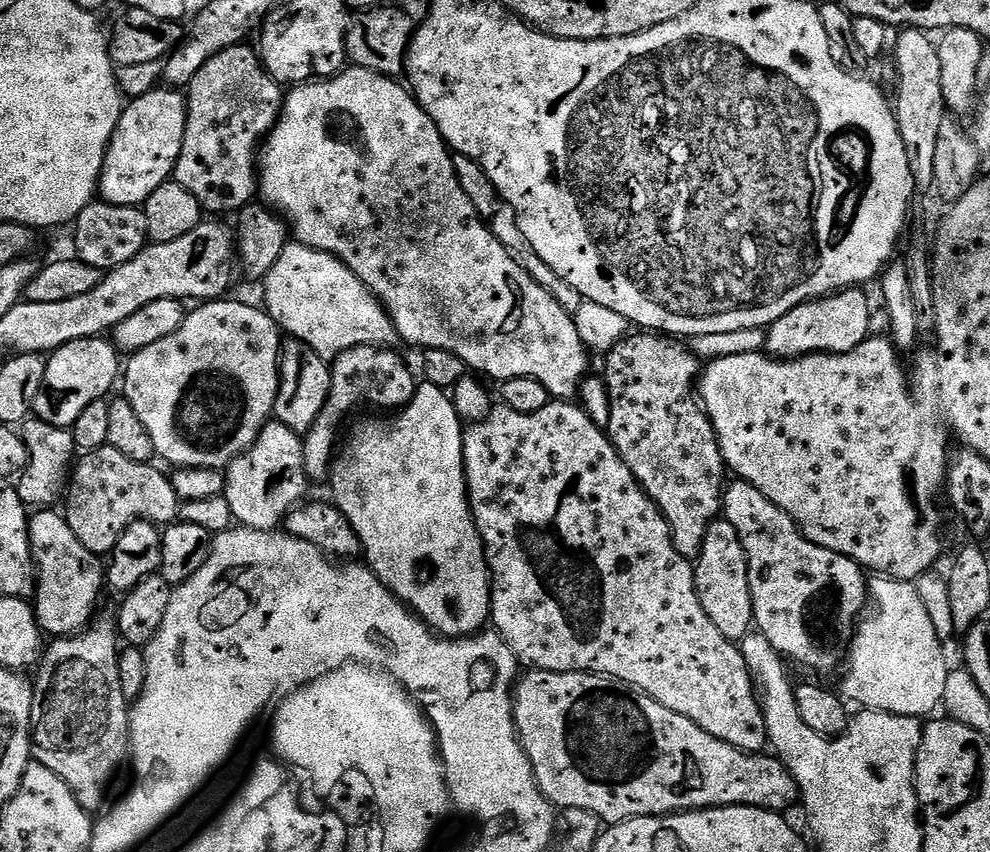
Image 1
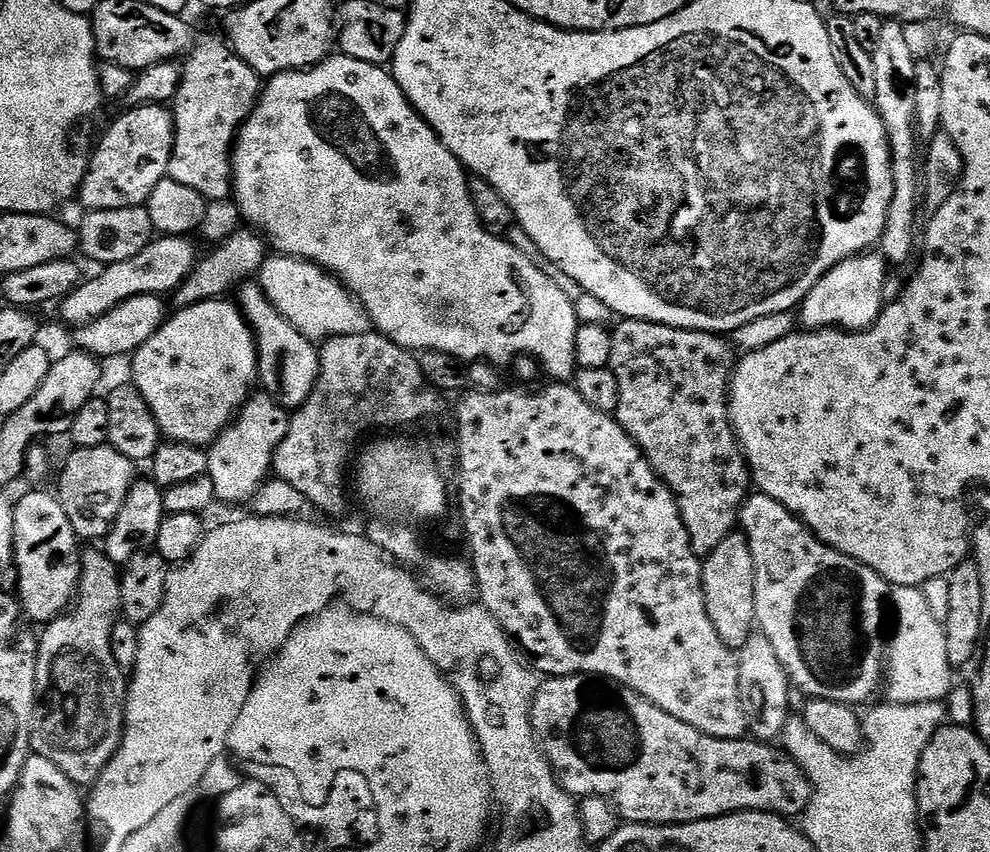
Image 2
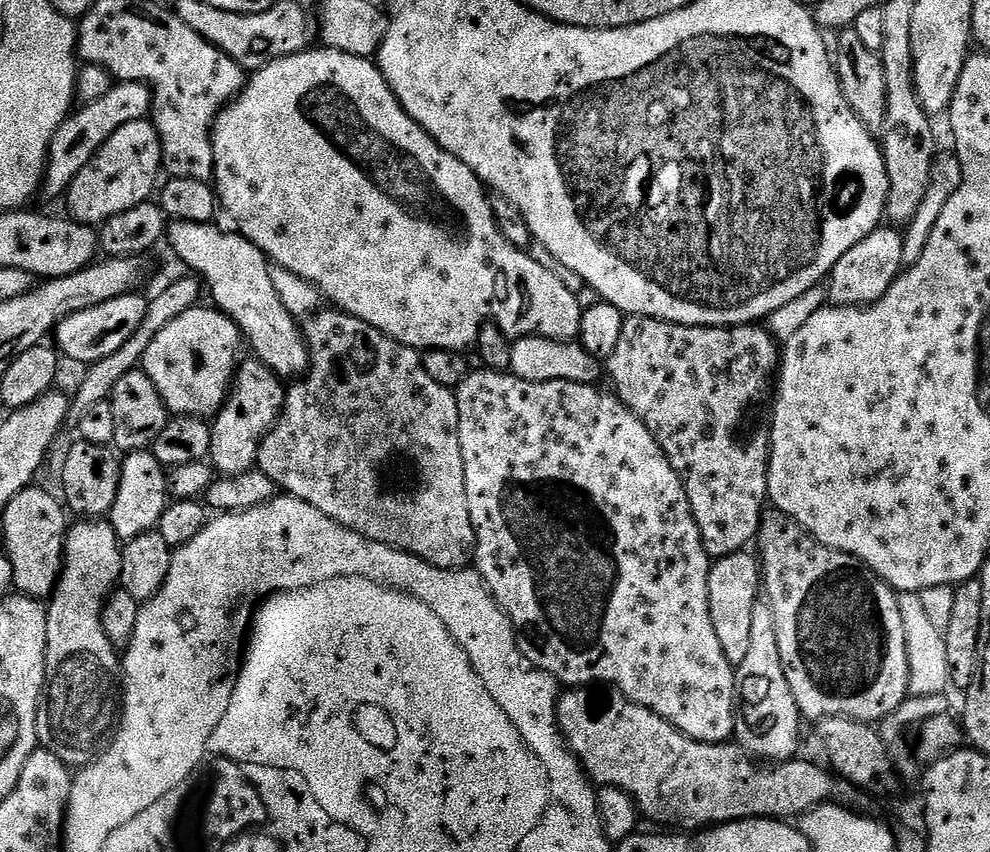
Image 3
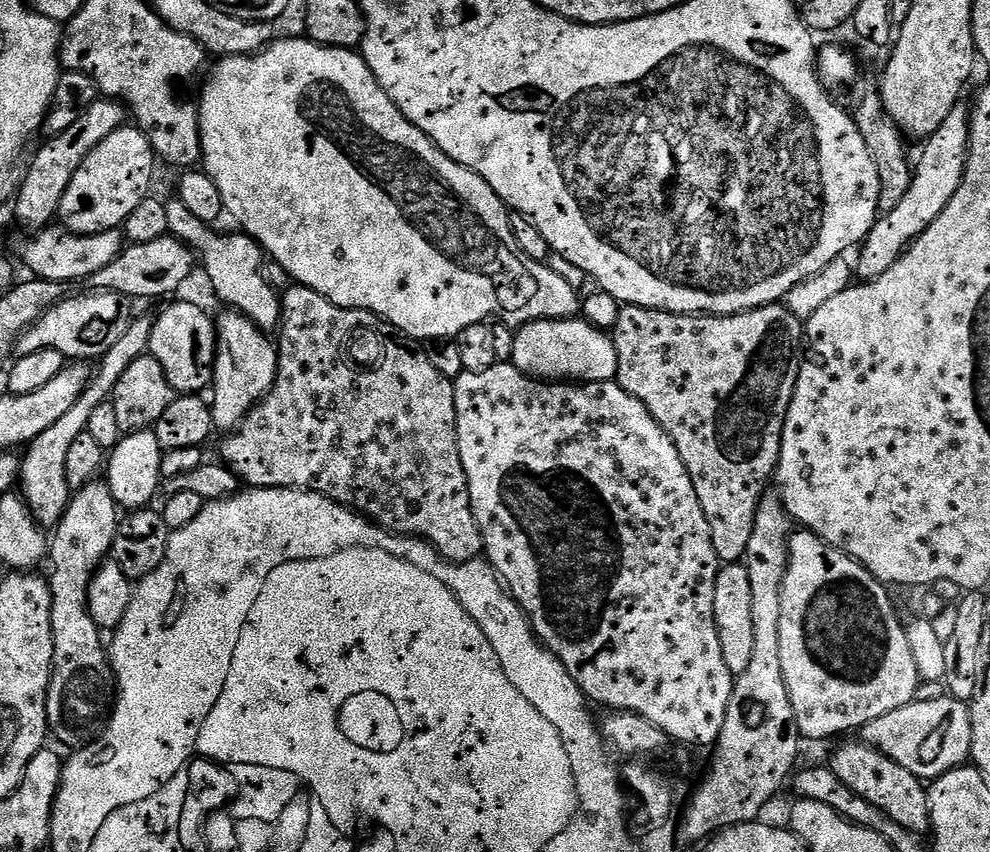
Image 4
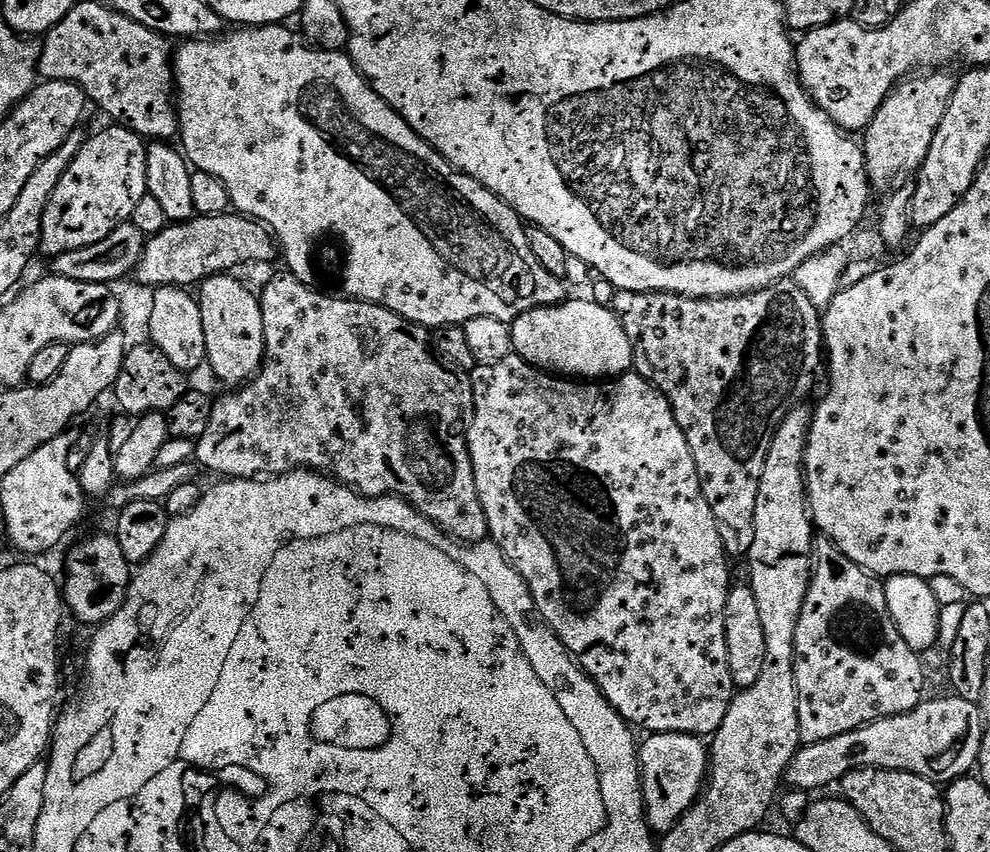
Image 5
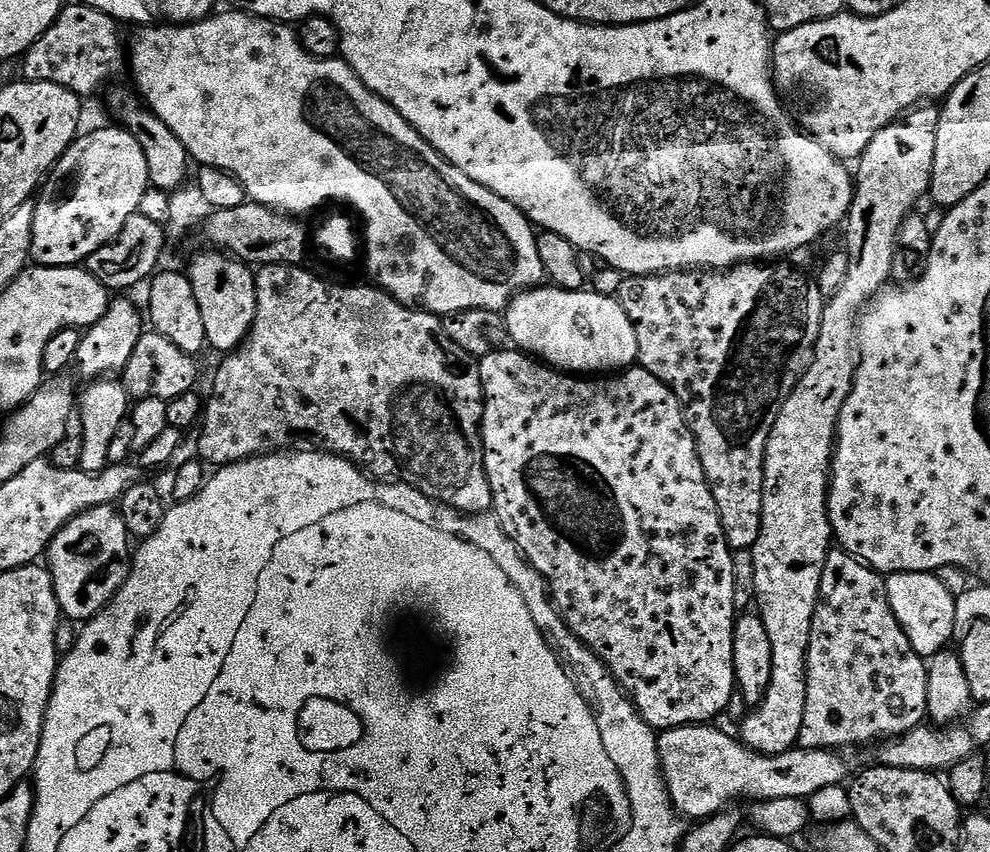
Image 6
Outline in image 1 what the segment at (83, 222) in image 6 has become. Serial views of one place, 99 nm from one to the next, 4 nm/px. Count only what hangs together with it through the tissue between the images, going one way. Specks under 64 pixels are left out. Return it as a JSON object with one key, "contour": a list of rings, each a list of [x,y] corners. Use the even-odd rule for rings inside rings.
{"contour":[[[157,86],[125,103],[120,121],[104,155],[98,196],[114,206],[143,206],[158,186],[169,183],[186,134],[188,105],[183,91]]]}

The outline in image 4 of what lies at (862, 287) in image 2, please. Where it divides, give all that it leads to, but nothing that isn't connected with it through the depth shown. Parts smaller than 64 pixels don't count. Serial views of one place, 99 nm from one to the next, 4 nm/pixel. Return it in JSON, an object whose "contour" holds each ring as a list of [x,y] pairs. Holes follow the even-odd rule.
{"contour":[[[967,103],[954,105],[950,110],[950,118],[946,118],[946,122],[942,122],[942,126],[938,126],[938,130],[934,130],[934,134],[923,141],[921,148],[924,149],[920,157],[914,160],[910,190],[906,190],[902,202],[898,202],[894,210],[877,219],[876,225],[868,231],[868,237],[862,241],[860,257],[854,260],[854,272],[861,281],[873,280],[886,274],[896,259],[908,251],[912,241],[931,226],[934,218],[942,214],[942,210],[946,210],[950,198],[954,198],[968,161],[969,117],[970,108]]]}

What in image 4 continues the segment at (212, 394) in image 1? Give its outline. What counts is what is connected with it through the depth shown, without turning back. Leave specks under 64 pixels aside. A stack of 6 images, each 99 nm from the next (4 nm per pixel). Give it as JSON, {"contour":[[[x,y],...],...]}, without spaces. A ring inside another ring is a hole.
{"contour":[[[172,304],[169,308],[162,309],[160,317],[157,315],[152,322],[148,352],[166,372],[173,393],[203,393],[211,385],[212,364],[216,361],[216,325],[213,317],[211,315],[208,317],[196,304]]]}

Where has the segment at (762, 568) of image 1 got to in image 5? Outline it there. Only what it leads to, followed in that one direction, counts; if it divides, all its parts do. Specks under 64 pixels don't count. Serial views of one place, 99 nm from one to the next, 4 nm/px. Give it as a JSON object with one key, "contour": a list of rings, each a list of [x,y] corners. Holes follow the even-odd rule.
{"contour":[[[820,538],[814,544],[814,567],[812,580],[808,584],[806,602],[802,602],[802,614],[798,614],[798,630],[794,636],[794,678],[796,679],[796,693],[798,694],[798,722],[800,723],[800,739],[804,744],[822,742],[826,738],[838,738],[838,734],[846,734],[855,728],[866,726],[875,720],[887,716],[901,716],[914,710],[925,699],[924,693],[924,664],[921,657],[906,644],[905,639],[895,628],[891,620],[890,609],[887,605],[884,585],[862,566],[858,566],[846,554],[842,554],[827,539]]]}

